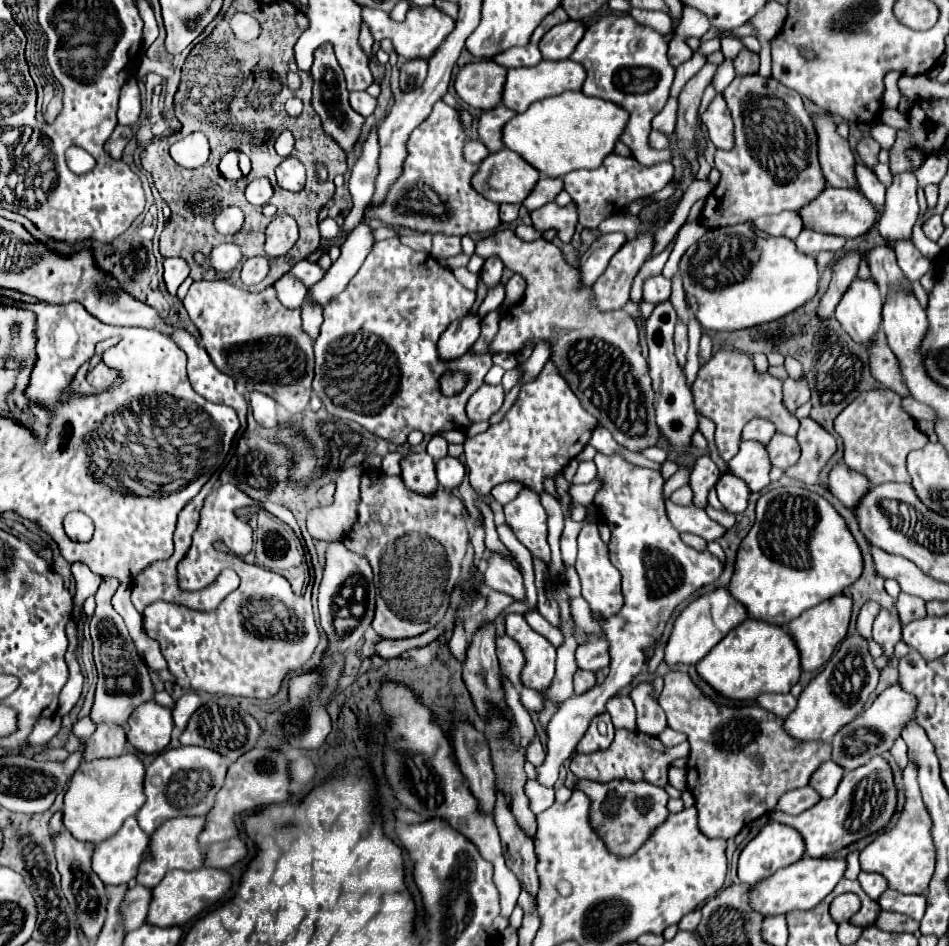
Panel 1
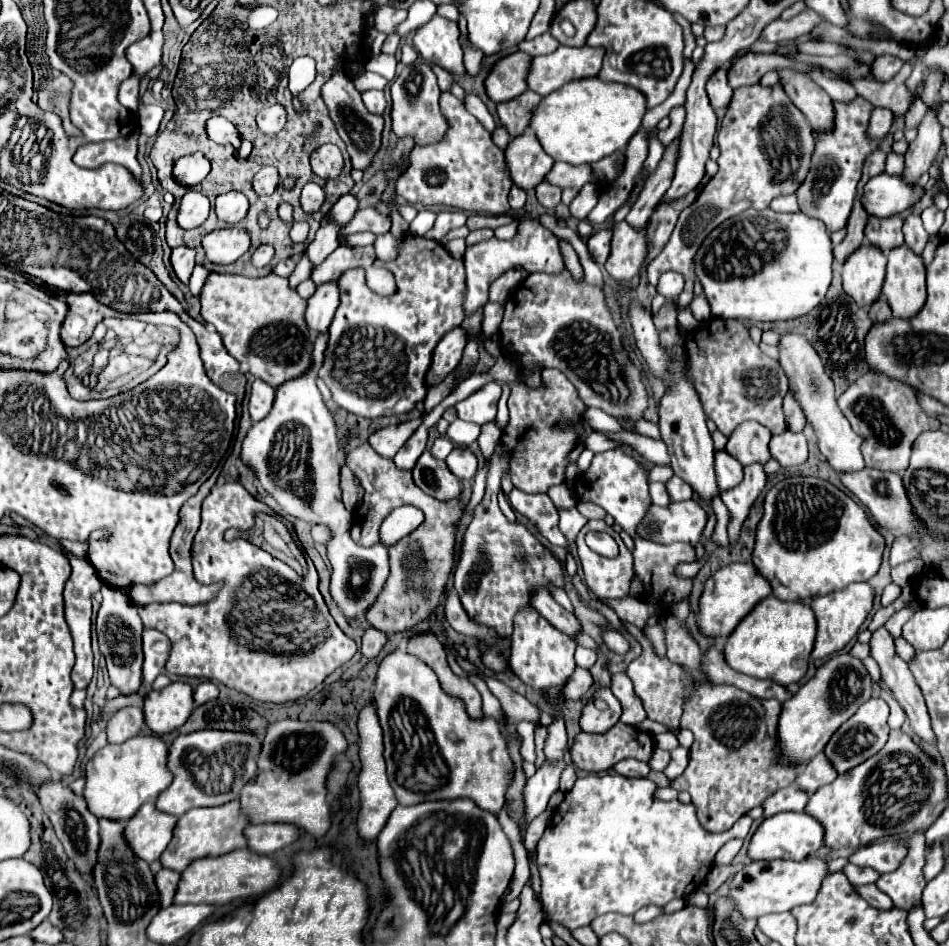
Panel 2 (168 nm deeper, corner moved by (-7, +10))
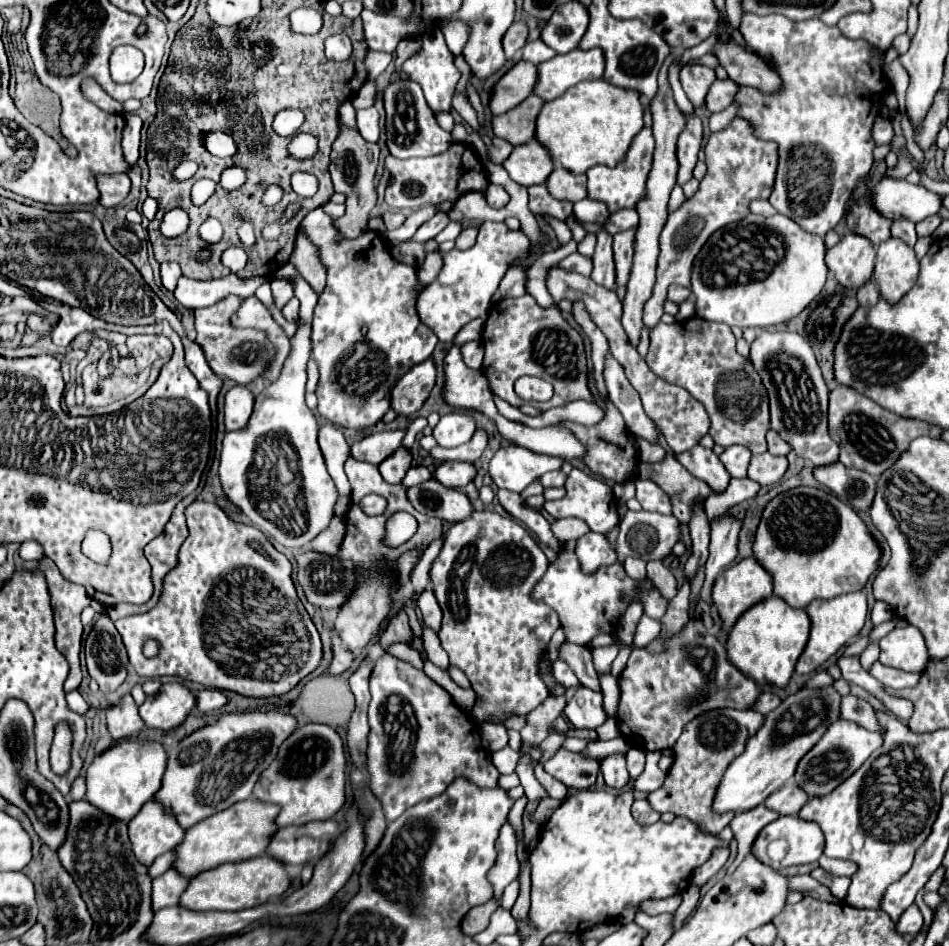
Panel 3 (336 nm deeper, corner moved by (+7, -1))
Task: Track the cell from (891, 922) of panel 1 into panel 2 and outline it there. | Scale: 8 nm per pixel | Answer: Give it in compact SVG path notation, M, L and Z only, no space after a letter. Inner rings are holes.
M875 884L855 886L855 892L859 892L859 896L863 896L873 908L893 908L891 898L887 898L887 894L883 894Z

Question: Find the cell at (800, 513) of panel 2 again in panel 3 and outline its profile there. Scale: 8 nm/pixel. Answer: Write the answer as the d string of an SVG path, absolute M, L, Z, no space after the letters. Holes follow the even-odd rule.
M795 487L773 497L763 509L753 557L773 577L773 595L785 599L793 609L803 609L815 599L861 591L879 567L881 551L847 503L823 489Z

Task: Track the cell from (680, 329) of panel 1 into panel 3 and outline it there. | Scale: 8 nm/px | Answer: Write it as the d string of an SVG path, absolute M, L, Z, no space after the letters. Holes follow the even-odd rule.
M735 117L725 129L711 133L705 145L705 157L707 157L707 175L703 177L697 193L669 215L659 237L661 253L657 261L657 281L651 299L645 303L643 309L643 321L651 329L659 323L663 315L667 287L691 285L689 275L693 259L699 253L701 245L709 239L709 235L717 231L721 225L745 219L751 213L749 211L751 201L769 199L773 193L775 171L779 163L777 143L755 137L755 127L747 119Z

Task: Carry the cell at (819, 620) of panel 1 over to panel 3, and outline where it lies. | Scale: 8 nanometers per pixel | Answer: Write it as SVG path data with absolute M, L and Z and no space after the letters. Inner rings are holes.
M863 591L857 593L847 593L829 601L813 601L807 605L807 615L811 619L811 635L807 641L805 651L801 653L799 661L797 661L797 673L799 675L807 675L817 671L829 657L833 657L841 647L845 647L865 625L865 617L867 617L867 599Z

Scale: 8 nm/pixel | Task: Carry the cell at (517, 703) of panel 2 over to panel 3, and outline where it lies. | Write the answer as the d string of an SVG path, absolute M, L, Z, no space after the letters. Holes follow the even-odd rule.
M423 627L423 643L425 643L425 649L427 649L427 655L429 655L429 661L435 663L437 667L441 669L447 669L449 667L449 659L441 647L441 641L437 637L437 633L433 633L431 629Z

